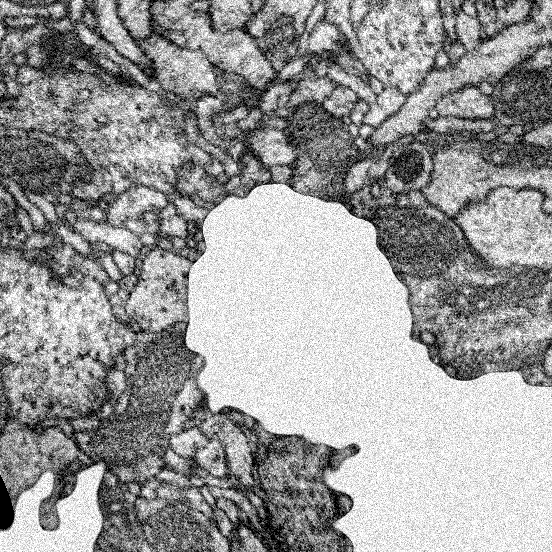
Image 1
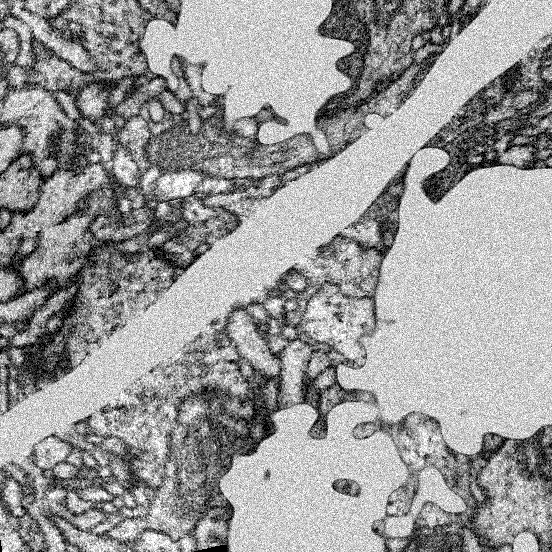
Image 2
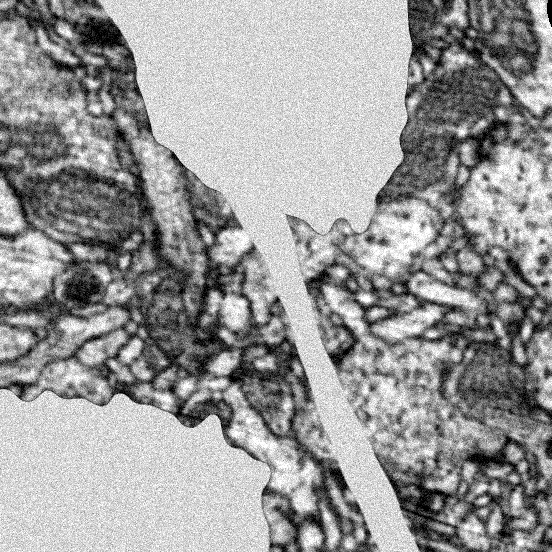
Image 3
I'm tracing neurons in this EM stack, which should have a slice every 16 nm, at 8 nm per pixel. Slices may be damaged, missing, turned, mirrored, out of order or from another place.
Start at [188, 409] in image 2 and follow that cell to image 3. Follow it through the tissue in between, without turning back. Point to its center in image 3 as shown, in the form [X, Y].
[487, 385]

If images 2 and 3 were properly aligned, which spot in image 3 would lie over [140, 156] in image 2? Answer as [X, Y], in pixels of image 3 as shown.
[211, 349]

